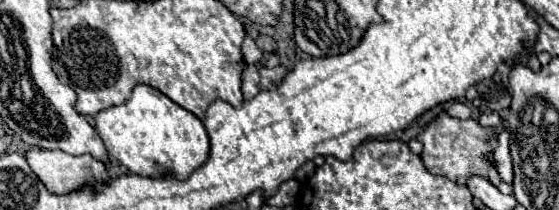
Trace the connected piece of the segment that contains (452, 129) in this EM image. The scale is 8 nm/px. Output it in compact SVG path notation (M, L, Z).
M441 113L419 133L417 139L423 143L421 159L429 173L443 175L455 183L467 183L469 175L481 175L487 179L487 171L491 165L483 155L497 147L497 135L499 135L499 129L481 127L475 119L461 121L461 119L449 117L447 113Z

